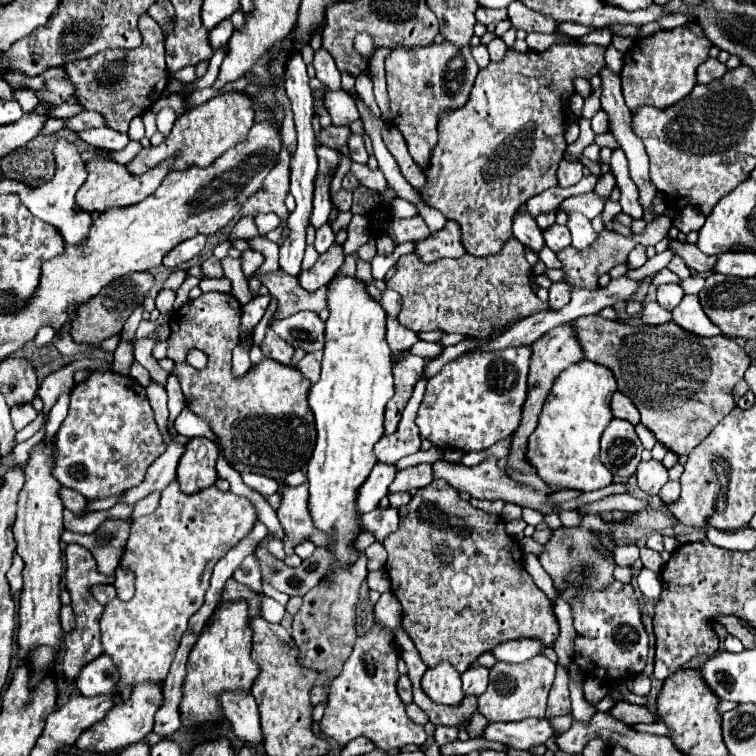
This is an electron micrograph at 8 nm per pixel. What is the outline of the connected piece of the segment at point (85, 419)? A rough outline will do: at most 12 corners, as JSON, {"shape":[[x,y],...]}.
{"shape":[[130,376],[76,384],[54,478],[118,496],[166,450]]}

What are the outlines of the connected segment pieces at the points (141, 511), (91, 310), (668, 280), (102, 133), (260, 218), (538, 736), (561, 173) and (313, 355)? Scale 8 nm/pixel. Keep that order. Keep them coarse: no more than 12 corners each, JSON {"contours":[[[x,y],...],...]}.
{"contours":[[[150,494],[134,506],[130,520],[152,514],[160,494]],[[152,272],[110,282],[80,306],[72,338],[100,344],[154,286]],[[668,268],[660,270],[652,284],[680,284],[680,278]],[[112,128],[84,130],[80,138],[94,148],[122,150],[130,138]],[[258,214],[254,218],[260,234],[268,234],[280,224],[280,218]],[[548,720],[490,722],[482,740],[528,750],[554,734]],[[560,162],[558,186],[568,188],[580,182],[582,164]],[[310,352],[298,370],[314,384],[320,376],[322,352]]]}

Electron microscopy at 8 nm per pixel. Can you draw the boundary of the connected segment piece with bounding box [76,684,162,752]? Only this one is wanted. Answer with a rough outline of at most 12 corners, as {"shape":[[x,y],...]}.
{"shape":[[140,684],[102,724],[76,740],[110,750],[144,740],[162,704],[160,684]]}

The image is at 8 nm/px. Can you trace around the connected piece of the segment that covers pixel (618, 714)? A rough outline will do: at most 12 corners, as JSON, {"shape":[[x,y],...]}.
{"shape":[[626,700],[616,702],[608,712],[628,724],[650,724],[656,716],[646,706]]}

